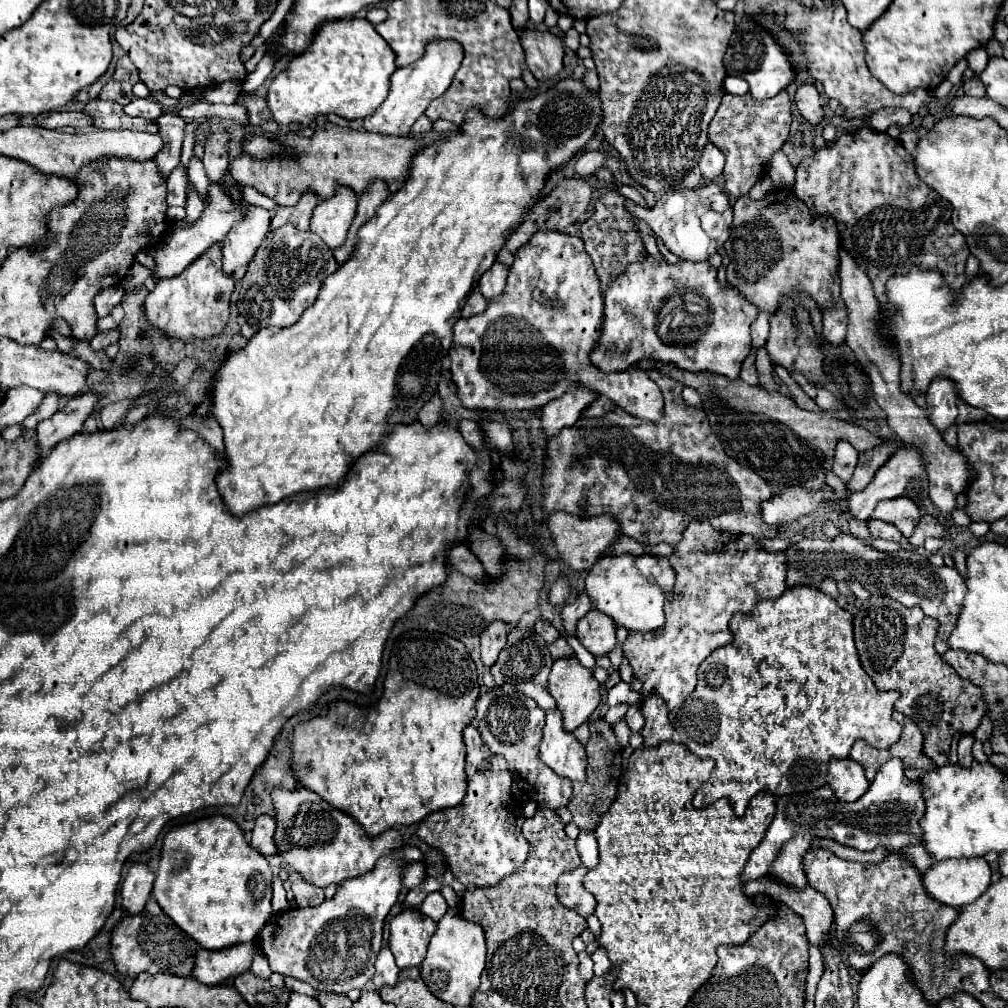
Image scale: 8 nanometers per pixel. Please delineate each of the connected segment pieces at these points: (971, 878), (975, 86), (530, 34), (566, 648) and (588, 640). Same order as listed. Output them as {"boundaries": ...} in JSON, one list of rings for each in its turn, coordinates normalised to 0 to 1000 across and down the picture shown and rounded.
{"boundaries":[[[[977,851],[934,853],[916,867],[916,877],[928,893],[955,901],[979,883],[983,877],[983,861]]],[[[963,77],[961,81],[955,83],[955,91],[961,95],[977,95],[977,87],[971,77]]],[[[523,30],[517,34],[523,65],[535,81],[549,81],[559,67],[559,42],[547,32]]],[[[555,633],[553,637],[549,637],[547,641],[545,641],[545,647],[547,647],[547,651],[553,655],[553,653],[561,653],[561,651],[570,651],[570,647],[566,645],[566,641],[559,635],[559,633]]],[[[590,603],[574,615],[570,629],[588,651],[604,649],[610,643],[610,617],[606,611],[590,607]]]]}

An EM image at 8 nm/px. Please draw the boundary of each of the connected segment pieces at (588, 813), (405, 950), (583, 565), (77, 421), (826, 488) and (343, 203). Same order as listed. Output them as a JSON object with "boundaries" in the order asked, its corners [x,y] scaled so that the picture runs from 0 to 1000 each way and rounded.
{"boundaries":[[[[598,714],[584,718],[586,732],[580,738],[582,744],[582,774],[568,778],[568,792],[564,796],[564,804],[568,808],[568,815],[574,819],[574,823],[590,823],[594,817],[594,812],[602,806],[606,796],[612,788],[612,778],[616,770],[616,742],[612,738],[612,732],[604,718]]],[[[400,903],[388,913],[386,940],[396,960],[418,958],[424,946],[424,937],[434,921],[434,915],[414,903]]],[[[549,508],[543,514],[543,522],[547,528],[547,536],[551,538],[551,544],[555,546],[557,556],[572,567],[584,565],[614,532],[614,520],[606,512],[574,514],[574,512],[563,510],[563,508]]],[[[82,389],[80,393],[70,395],[63,407],[53,411],[47,417],[41,417],[37,423],[37,446],[39,454],[47,452],[61,437],[70,435],[72,431],[80,429],[82,419],[90,411],[96,393],[92,389]]],[[[785,480],[755,500],[755,512],[763,522],[775,524],[795,512],[807,510],[814,500],[824,498],[826,490],[828,486],[822,480],[816,480],[813,486]]],[[[336,187],[326,198],[318,198],[309,215],[309,228],[326,242],[328,248],[342,240],[344,228],[352,216],[354,192],[348,187]]]]}

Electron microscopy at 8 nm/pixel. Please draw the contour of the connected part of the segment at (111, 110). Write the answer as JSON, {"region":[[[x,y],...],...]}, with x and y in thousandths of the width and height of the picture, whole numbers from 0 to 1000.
{"region":[[[90,99],[84,105],[84,111],[92,115],[92,123],[108,129],[108,127],[132,127],[132,129],[144,129],[144,131],[156,131],[154,121],[142,119],[142,117],[130,117],[122,111],[122,107],[114,101],[104,99]]]}

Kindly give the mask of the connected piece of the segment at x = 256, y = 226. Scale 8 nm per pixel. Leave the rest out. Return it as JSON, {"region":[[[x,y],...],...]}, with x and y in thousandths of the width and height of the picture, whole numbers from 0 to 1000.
{"region":[[[251,206],[237,218],[221,238],[221,270],[231,272],[235,266],[245,264],[253,254],[257,242],[267,230],[269,212],[263,206]]]}

